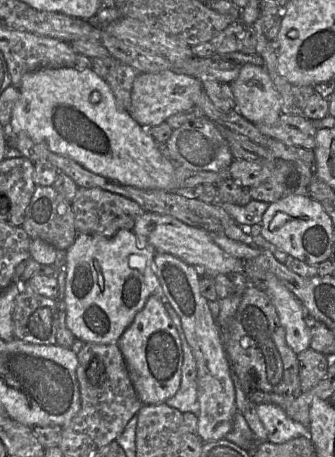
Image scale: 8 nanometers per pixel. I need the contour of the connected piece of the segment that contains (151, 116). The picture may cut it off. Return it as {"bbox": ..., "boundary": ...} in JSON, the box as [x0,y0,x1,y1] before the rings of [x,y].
{"bbox":[130,70,202,127],"boundary":[[[171,70],[138,73],[132,85],[130,115],[143,127],[156,126],[172,115],[193,111],[202,88],[198,78]]]}

